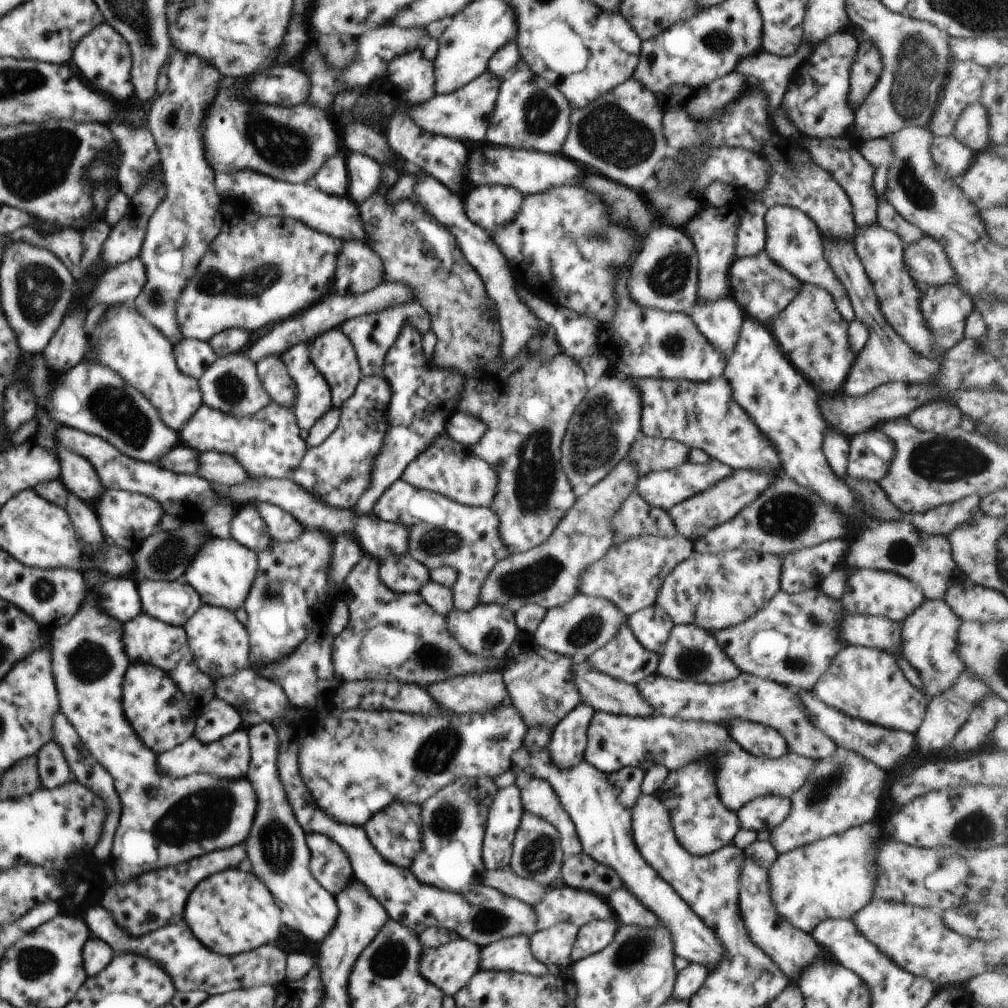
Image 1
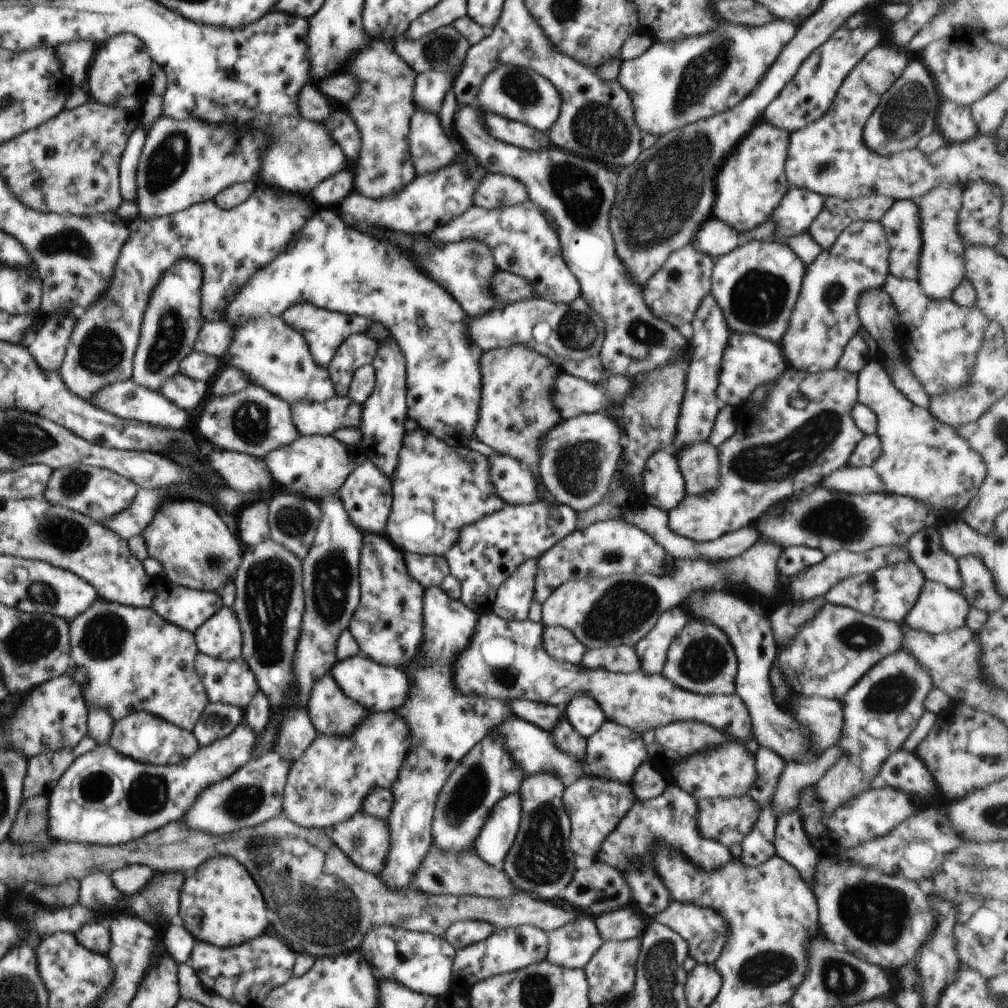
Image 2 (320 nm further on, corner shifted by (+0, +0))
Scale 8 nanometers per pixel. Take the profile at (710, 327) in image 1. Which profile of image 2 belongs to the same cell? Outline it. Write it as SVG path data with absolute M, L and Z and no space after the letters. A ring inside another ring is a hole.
M731 333L723 352L717 397L722 405L741 407L758 387L775 381L788 368L780 344L755 334Z

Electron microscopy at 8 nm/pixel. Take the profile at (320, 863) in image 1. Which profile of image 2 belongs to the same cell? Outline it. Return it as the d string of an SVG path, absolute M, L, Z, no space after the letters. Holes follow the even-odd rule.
M360 812L325 832L357 867L374 874L384 868L390 848L390 830L386 820Z

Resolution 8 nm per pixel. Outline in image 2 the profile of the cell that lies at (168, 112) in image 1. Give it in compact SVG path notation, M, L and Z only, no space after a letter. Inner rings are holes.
M182 260L174 264L160 284L154 288L141 324L139 343L133 358L131 378L137 385L160 393L166 380L179 372L179 364L195 347L200 332L200 286L202 268L194 262Z

